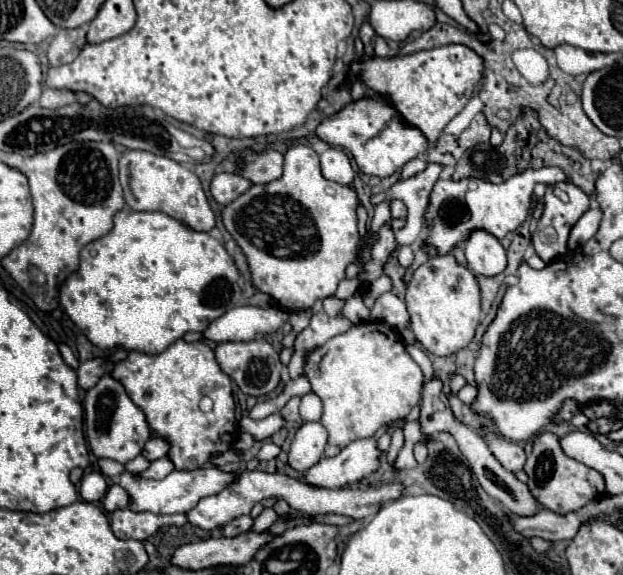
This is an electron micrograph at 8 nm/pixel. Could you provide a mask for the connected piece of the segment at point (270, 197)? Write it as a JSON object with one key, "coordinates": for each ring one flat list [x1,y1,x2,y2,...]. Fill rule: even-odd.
{"coordinates":[[297,144,285,152,283,176,275,182,263,186,251,186,231,204,221,210,223,226,239,244,239,248,247,256,247,264,251,270,253,288,269,294,273,304,281,306,287,312,307,310,315,300,333,296,337,284,345,280,345,268,355,258,355,248,359,242,357,232,357,194,353,188,329,182,321,176,319,156,313,148]]}

